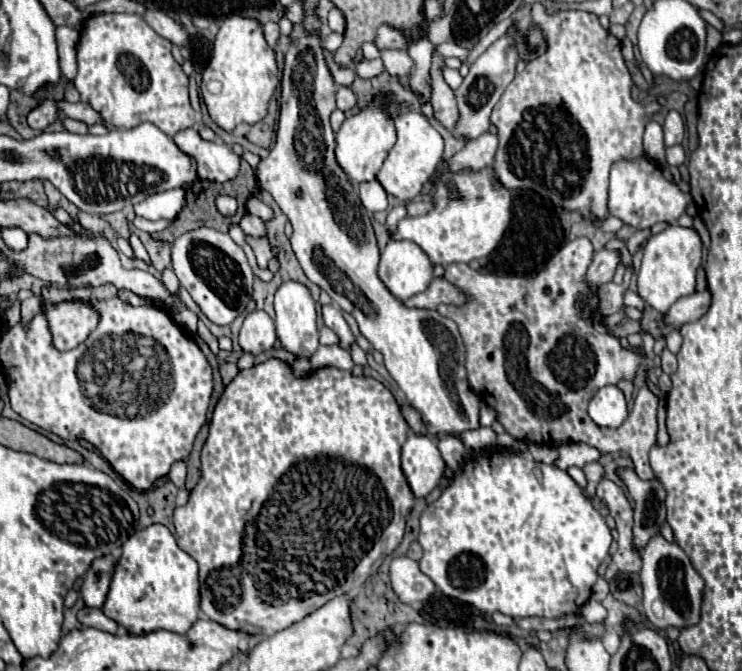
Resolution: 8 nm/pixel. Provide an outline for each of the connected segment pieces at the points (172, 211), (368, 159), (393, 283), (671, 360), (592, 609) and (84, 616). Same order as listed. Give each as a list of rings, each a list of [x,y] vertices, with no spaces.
[[[168,189],[146,197],[142,203],[134,207],[136,215],[146,217],[150,221],[158,219],[174,219],[184,205],[184,189]]]
[[[376,99],[370,107],[362,109],[360,113],[348,117],[340,131],[336,133],[336,161],[352,181],[352,185],[360,185],[366,181],[374,181],[376,173],[380,171],[388,151],[396,143],[396,131],[394,125],[382,107],[380,99]]]
[[[388,241],[380,255],[378,277],[398,301],[406,301],[428,287],[432,281],[432,263],[412,241]]]
[[[664,349],[664,351],[662,351],[662,371],[670,375],[670,373],[676,371],[676,367],[678,367],[678,365],[676,365],[676,355],[670,353],[668,349]]]
[[[588,599],[580,609],[580,615],[586,623],[600,623],[606,619],[606,609],[596,599]]]
[[[84,607],[84,609],[78,611],[78,621],[84,623],[86,627],[94,627],[94,629],[108,631],[108,633],[116,633],[116,631],[118,631],[116,621],[112,621],[110,617],[106,617],[102,609],[90,609],[90,607]]]

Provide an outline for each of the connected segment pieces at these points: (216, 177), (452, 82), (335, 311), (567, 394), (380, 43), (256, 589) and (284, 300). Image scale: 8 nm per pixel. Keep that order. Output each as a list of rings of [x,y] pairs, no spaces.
[[[184,129],[172,139],[182,153],[196,161],[196,173],[200,179],[224,183],[238,175],[240,157],[224,143],[204,141],[196,129]]]
[[[442,67],[442,77],[444,77],[444,81],[446,81],[452,89],[458,89],[458,87],[460,87],[460,83],[462,83],[462,77],[460,77],[460,73],[458,73],[456,69]]]
[[[324,305],[322,307],[322,315],[324,315],[324,323],[338,335],[338,339],[340,339],[338,345],[342,349],[350,351],[350,347],[354,345],[354,335],[350,331],[348,323],[342,317],[342,311],[338,307],[334,307],[334,305]]]
[[[586,237],[568,241],[534,277],[522,275],[490,275],[480,273],[464,263],[454,263],[444,267],[444,279],[456,285],[466,301],[464,305],[440,305],[436,311],[452,321],[456,321],[460,335],[466,345],[466,371],[468,383],[478,391],[480,399],[496,411],[496,419],[502,427],[518,441],[538,441],[544,445],[558,443],[586,443],[596,447],[600,453],[618,453],[626,451],[636,467],[641,479],[650,480],[654,473],[649,463],[650,447],[656,443],[658,433],[657,408],[659,398],[644,386],[644,402],[635,402],[634,409],[622,423],[622,427],[612,431],[592,431],[592,421],[586,415],[586,407],[594,393],[604,385],[618,385],[624,377],[636,377],[644,351],[642,347],[626,349],[616,337],[598,333],[592,325],[592,315],[584,317],[584,307],[578,303],[592,305],[592,311],[598,307],[598,295],[586,281],[588,265],[592,263],[592,243]]]
[[[382,25],[378,29],[378,39],[376,39],[378,49],[406,49],[408,45],[410,45],[410,39],[394,35],[388,25]]]
[[[270,359],[266,363],[240,371],[224,389],[214,407],[210,419],[210,435],[202,447],[202,477],[198,485],[190,491],[188,503],[174,509],[178,547],[188,553],[200,569],[200,609],[212,621],[224,625],[226,629],[268,637],[294,625],[296,621],[302,621],[304,617],[308,617],[308,613],[314,613],[316,609],[320,609],[320,605],[326,605],[336,595],[344,595],[350,585],[364,585],[368,577],[378,571],[384,557],[400,545],[404,537],[406,517],[414,505],[414,495],[400,469],[400,449],[408,437],[408,431],[410,429],[400,413],[396,399],[376,379],[352,377],[350,371],[342,371],[336,367],[324,367],[318,369],[310,379],[298,379],[292,375],[292,369],[278,359]]]
[[[288,281],[276,291],[274,309],[276,309],[276,335],[282,349],[294,353],[298,359],[304,355],[314,355],[318,349],[318,329],[316,329],[316,309],[310,291],[296,281]]]

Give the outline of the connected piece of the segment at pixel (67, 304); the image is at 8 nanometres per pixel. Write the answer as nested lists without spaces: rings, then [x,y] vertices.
[[[64,301],[60,305],[46,303],[44,313],[48,315],[54,345],[60,351],[68,351],[80,345],[98,325],[98,313],[76,301]]]

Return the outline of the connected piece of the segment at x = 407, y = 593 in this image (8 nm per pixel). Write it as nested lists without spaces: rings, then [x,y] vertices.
[[[406,555],[392,559],[390,583],[402,603],[426,601],[436,589],[436,585],[418,569],[418,563]]]

